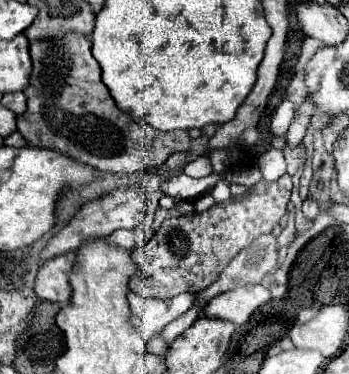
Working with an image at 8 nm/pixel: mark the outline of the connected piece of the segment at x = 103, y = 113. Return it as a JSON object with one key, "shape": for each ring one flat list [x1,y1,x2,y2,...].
{"shape":[[68,33,64,39,54,37,46,41,34,41,30,43,30,57,34,71,30,77,30,85,24,91,28,97,28,111,18,117,18,131,30,145,58,149,60,153,68,153,72,159,86,165,94,165,100,171,128,173,128,175,162,165,170,155,182,153,190,147,188,131,168,131,162,135,160,131,134,121,116,107,108,87,102,83,100,65,94,61,90,53,90,39]]}

